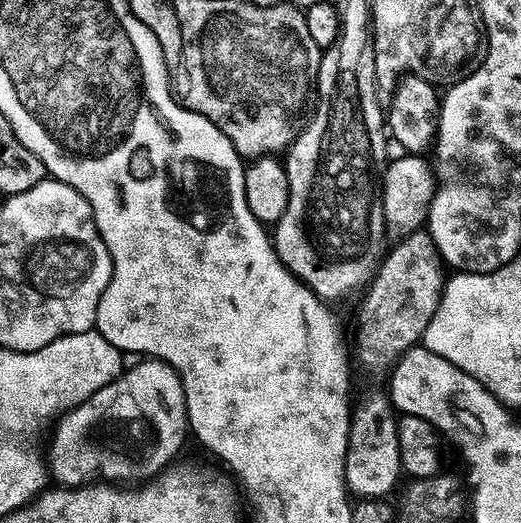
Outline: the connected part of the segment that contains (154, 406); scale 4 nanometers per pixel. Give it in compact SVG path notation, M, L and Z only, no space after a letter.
M144 358L139 362L55 421L46 467L57 485L72 489L101 482L120 486L123 480L128 486L139 485L140 479L152 482L158 475L152 463L168 464L179 454L184 439L190 436L182 382L161 360Z

